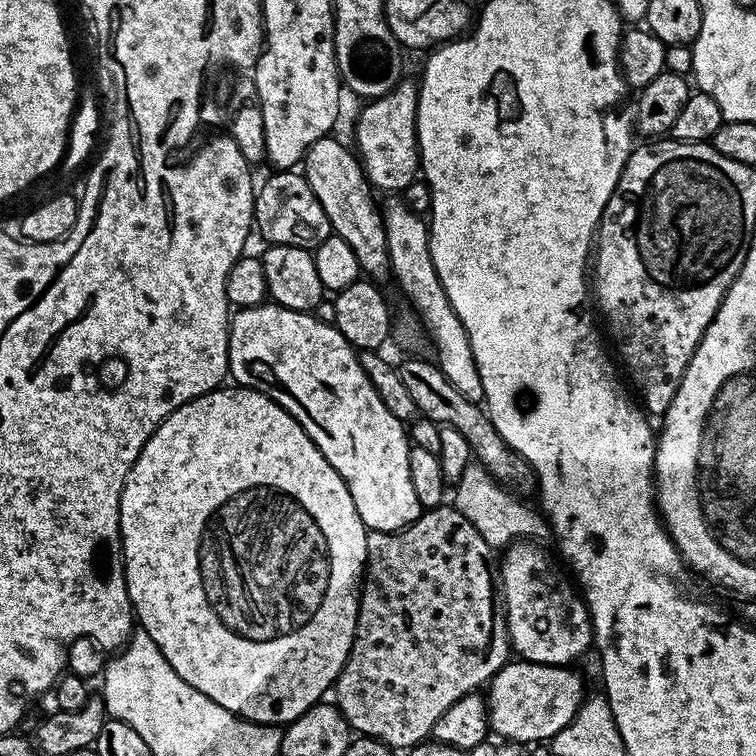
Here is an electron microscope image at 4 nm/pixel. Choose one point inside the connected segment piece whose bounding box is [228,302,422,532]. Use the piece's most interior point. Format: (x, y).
(309, 368)

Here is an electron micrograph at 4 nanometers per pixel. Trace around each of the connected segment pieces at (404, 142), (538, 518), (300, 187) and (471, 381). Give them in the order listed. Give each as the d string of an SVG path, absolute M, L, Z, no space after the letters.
M401 79L385 96L376 99L369 99L364 109L360 112L360 117L356 120L356 144L355 151L360 157L360 163L364 165L364 173L368 175L368 182L373 189L388 194L400 194L403 188L408 188L412 184L412 179L417 179L420 166L420 148L416 145L416 94L418 84L415 79Z
M475 462L468 464L466 470L462 470L462 478L455 481L456 500L454 506L486 538L488 545L494 550L503 550L509 544L525 538L540 538L536 536L548 536L549 525L545 517L535 507L527 508L516 496L511 496L499 481L497 481L481 464Z
M276 170L271 174L273 176L261 188L259 185L256 192L255 227L259 228L269 245L281 244L282 246L298 246L315 250L327 236L333 235L330 218L326 218L326 210L322 210L322 202L318 202L318 198L314 198L314 190L310 190L306 178L299 171Z
M392 198L382 208L388 265L391 275L395 276L401 290L410 300L411 307L420 317L425 326L425 333L430 344L433 344L436 356L434 360L447 380L460 394L472 403L481 403L484 391L478 376L477 364L474 362L473 348L470 346L469 335L465 327L449 305L441 280L434 270L430 258L428 226L424 218L420 218L414 209L407 208L400 198Z

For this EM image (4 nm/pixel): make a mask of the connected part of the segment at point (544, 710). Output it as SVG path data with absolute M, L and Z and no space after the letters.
M513 659L492 675L486 688L488 726L504 740L523 746L551 741L571 722L586 699L584 680L573 669L559 664L535 664Z

